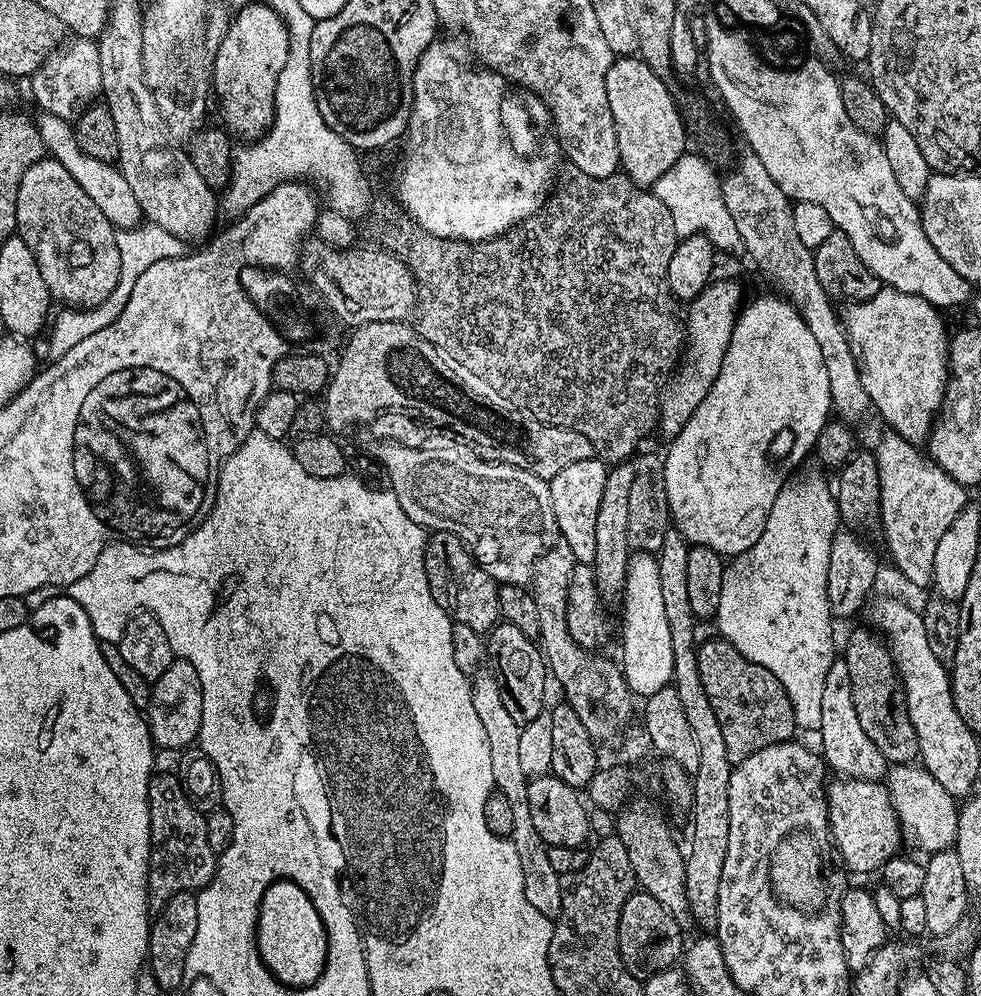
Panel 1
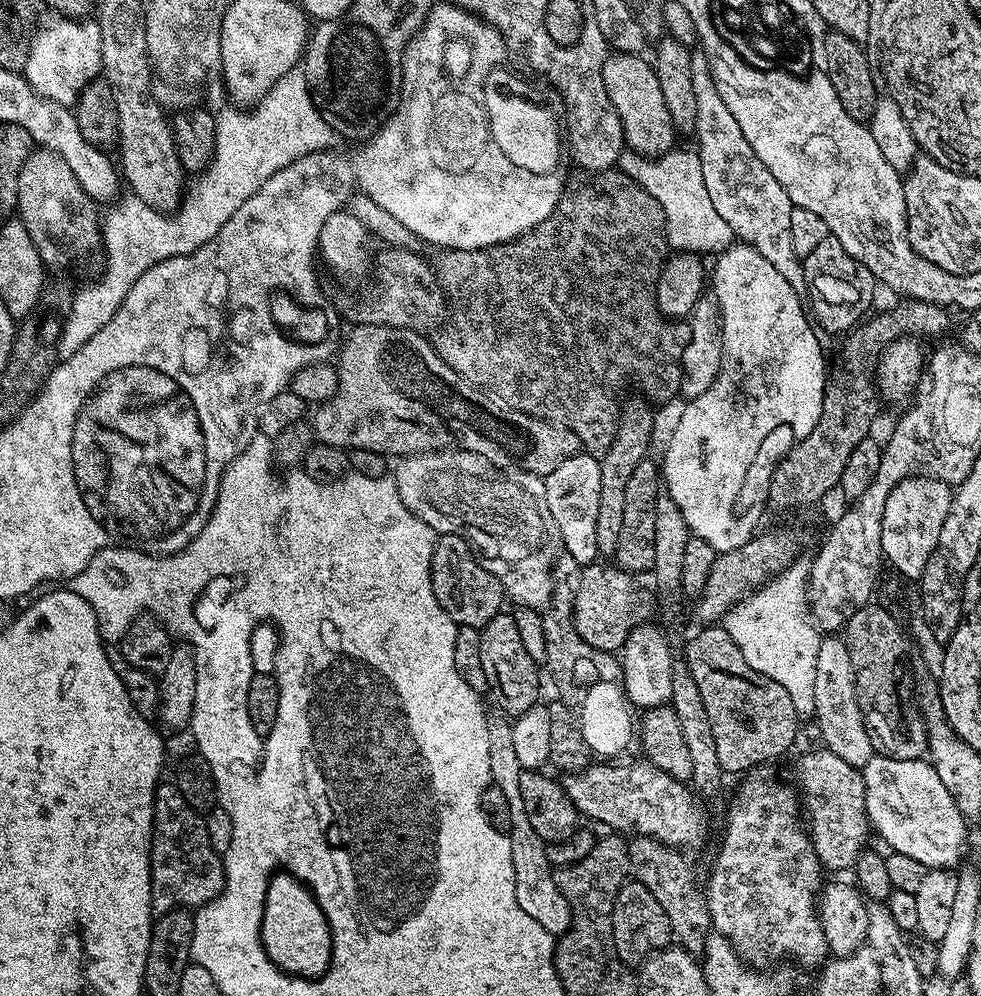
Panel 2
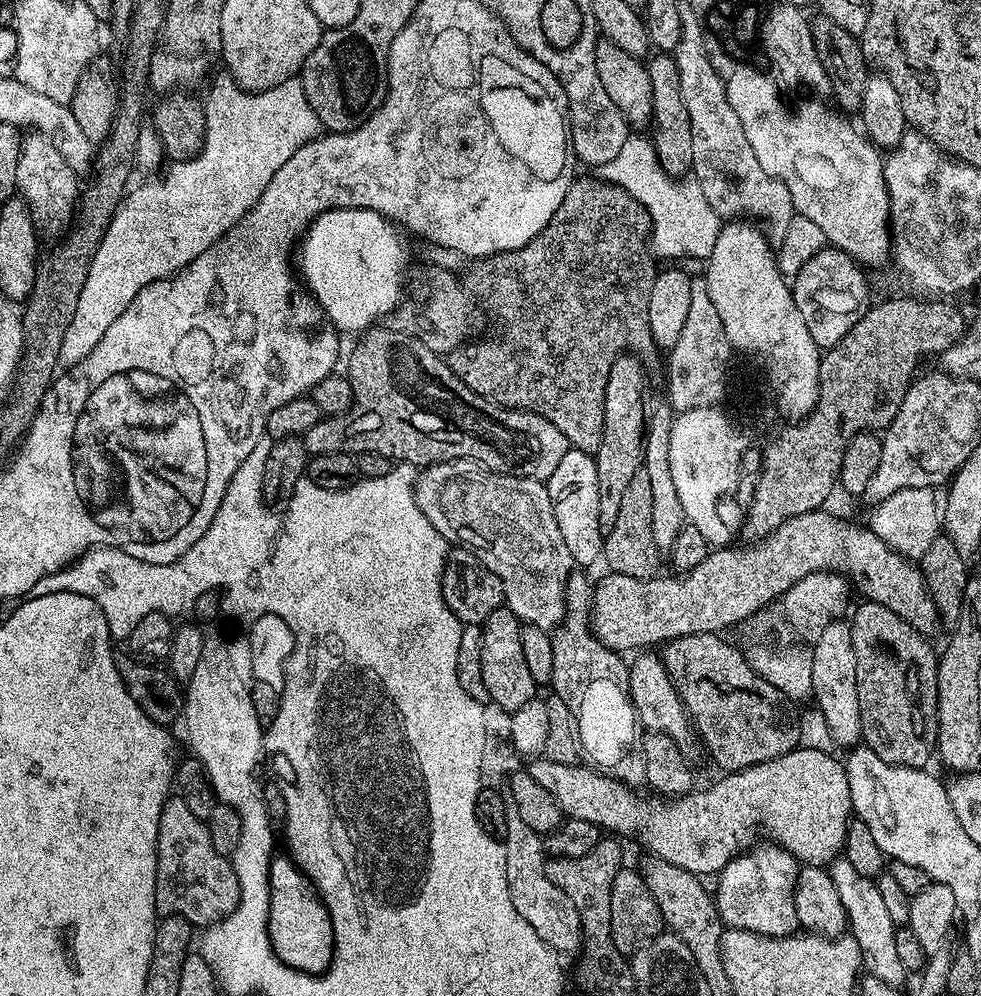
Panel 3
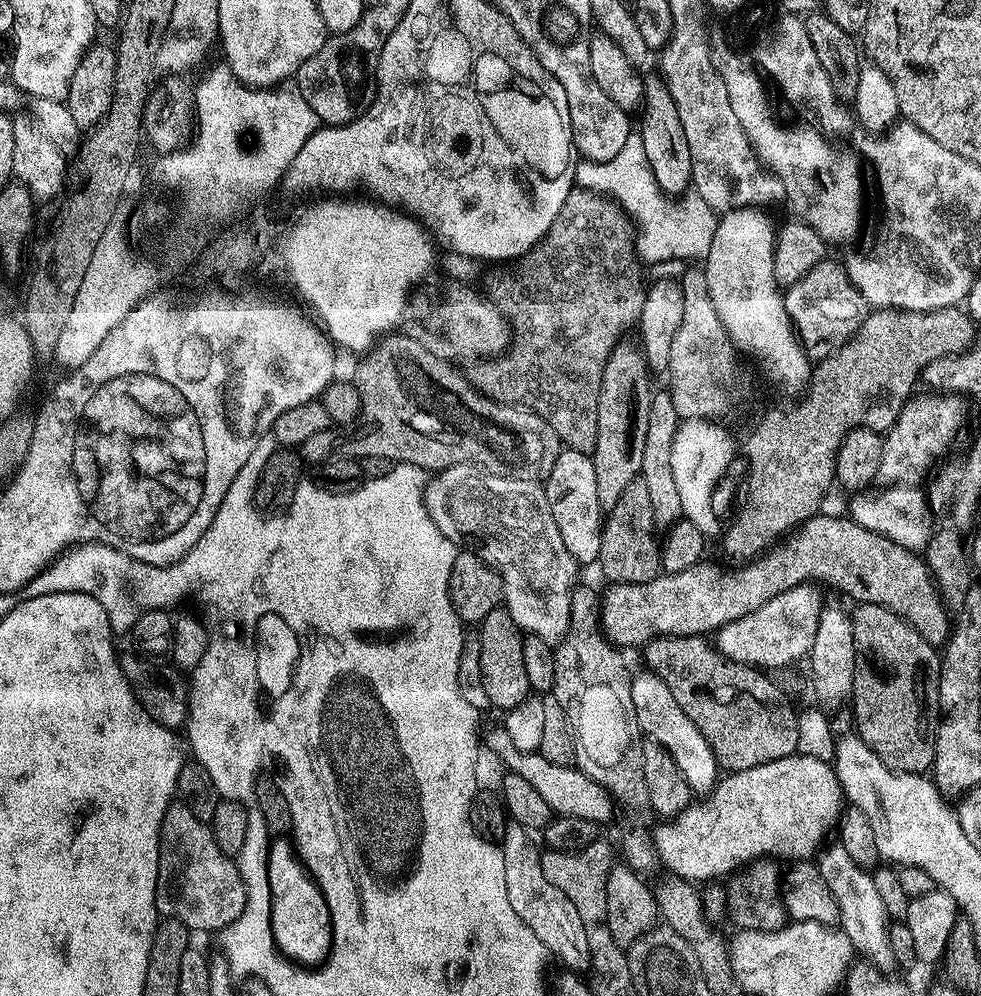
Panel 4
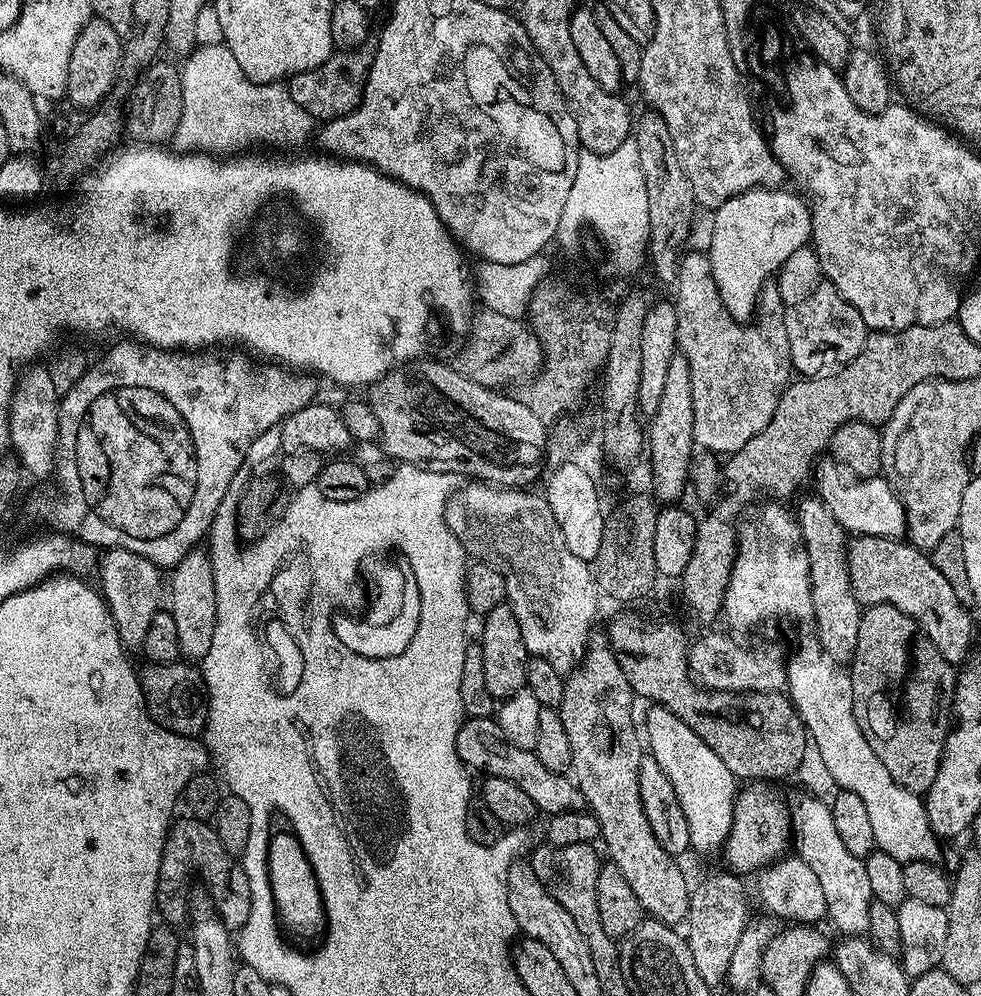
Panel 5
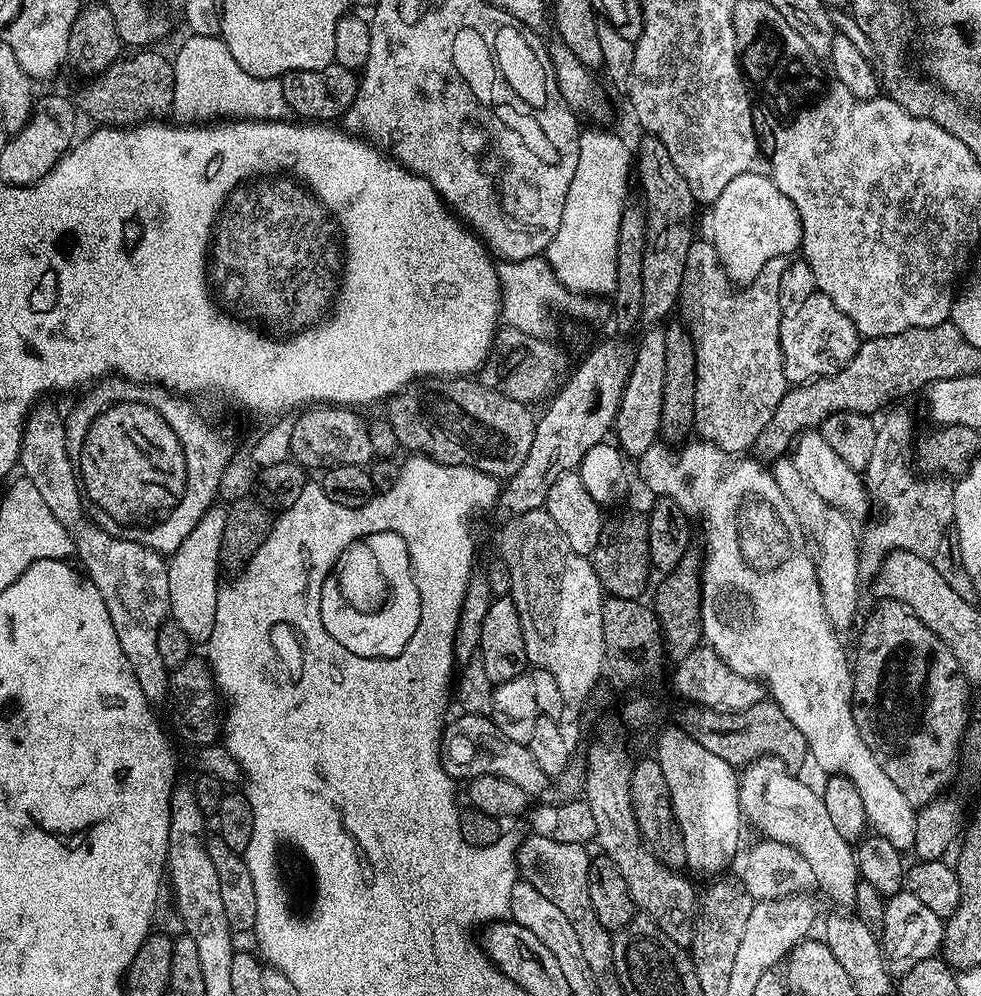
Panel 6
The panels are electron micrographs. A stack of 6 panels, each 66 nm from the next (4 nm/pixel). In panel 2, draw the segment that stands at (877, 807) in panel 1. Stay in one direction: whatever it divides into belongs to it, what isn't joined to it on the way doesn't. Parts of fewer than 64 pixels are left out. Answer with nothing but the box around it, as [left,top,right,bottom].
[796,746,870,869]

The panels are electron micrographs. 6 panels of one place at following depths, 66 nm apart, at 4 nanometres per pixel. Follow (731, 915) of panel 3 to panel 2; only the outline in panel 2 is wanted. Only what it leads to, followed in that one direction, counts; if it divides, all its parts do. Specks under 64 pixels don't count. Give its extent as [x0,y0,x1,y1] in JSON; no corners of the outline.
[706,774,830,965]

